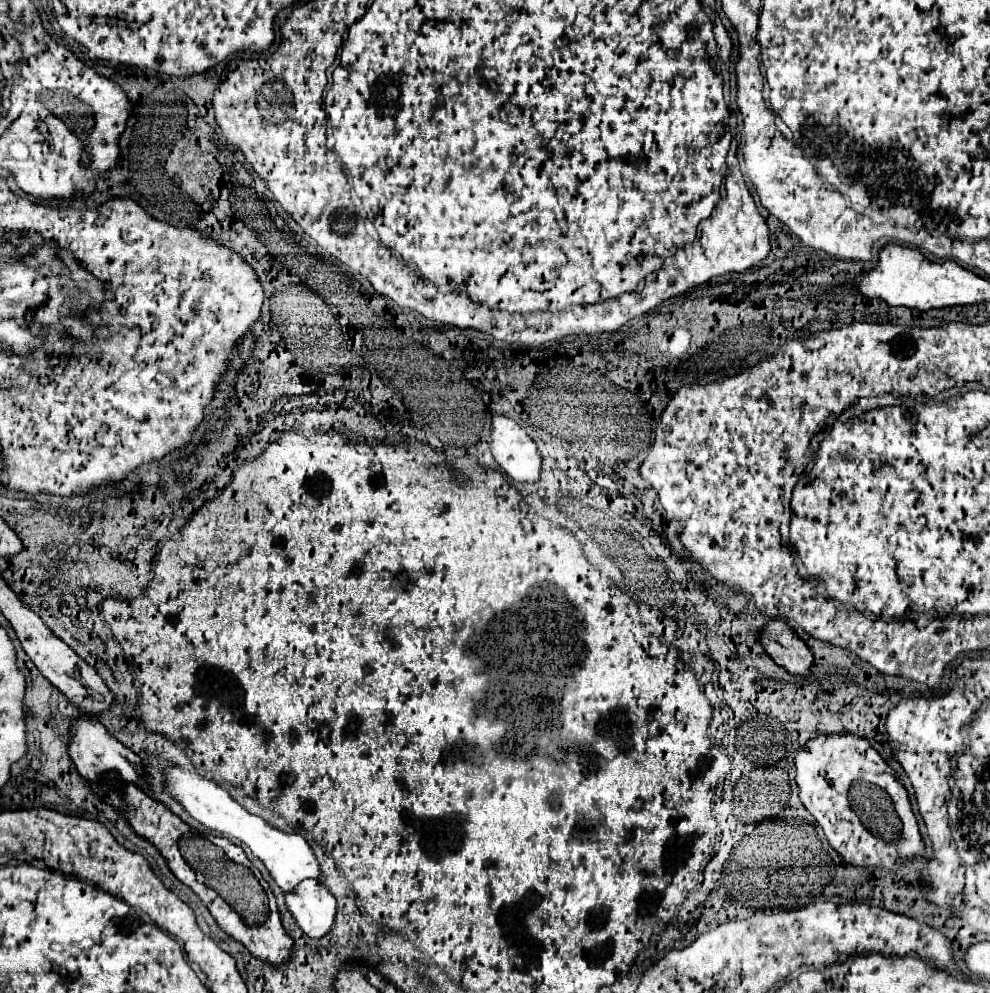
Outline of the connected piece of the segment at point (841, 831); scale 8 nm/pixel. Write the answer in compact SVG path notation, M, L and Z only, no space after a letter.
M854 733L818 735L816 739L806 741L806 745L798 749L794 765L800 801L814 815L818 825L824 829L826 839L842 855L844 861L866 867L882 865L888 869L894 863L900 863L900 857L906 857L906 853L914 853L914 847L922 847L918 823L910 809L904 785L898 783L896 773L888 767L888 763L868 743L866 737Z

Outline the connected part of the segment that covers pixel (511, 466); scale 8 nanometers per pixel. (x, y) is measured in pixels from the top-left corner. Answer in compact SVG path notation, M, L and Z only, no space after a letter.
M492 415L490 453L502 471L512 479L538 481L542 459L536 443L506 415Z

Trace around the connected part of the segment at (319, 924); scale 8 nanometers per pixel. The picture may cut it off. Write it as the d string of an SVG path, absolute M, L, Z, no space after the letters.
M318 881L298 883L294 893L284 893L284 901L286 909L308 937L320 939L332 929L336 899L324 885L318 885Z

